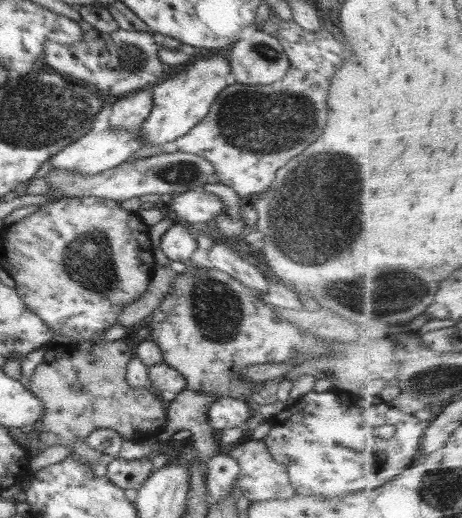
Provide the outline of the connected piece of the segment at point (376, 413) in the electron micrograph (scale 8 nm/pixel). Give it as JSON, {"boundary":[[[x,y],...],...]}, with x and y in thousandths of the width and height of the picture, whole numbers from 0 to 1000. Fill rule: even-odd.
{"boundary":[[[747,743],[738,753],[665,757],[621,782],[602,801],[582,807],[587,826],[567,847],[587,882],[615,896],[626,931],[643,956],[734,959],[779,946],[816,944],[883,907],[911,873],[916,838],[935,811],[911,813],[898,799],[877,797],[846,780],[842,766],[820,764],[807,753],[777,759]],[[833,819],[859,822],[859,836],[844,849],[823,846],[820,830]]]}

